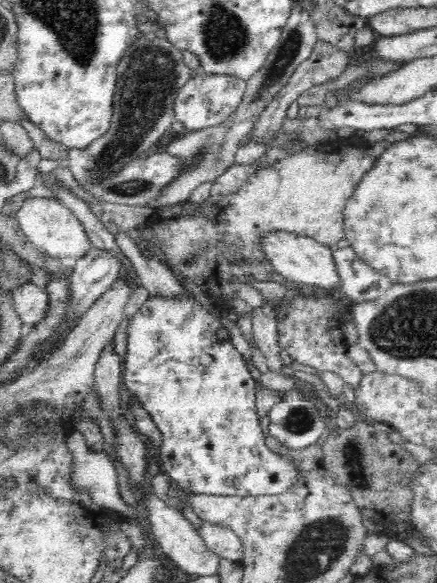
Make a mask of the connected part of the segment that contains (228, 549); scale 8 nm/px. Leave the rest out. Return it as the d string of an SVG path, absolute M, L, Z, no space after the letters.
M201 521L196 527L197 535L211 553L222 560L241 562L244 558L244 546L239 536L229 526L220 523Z

